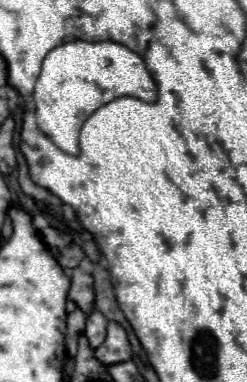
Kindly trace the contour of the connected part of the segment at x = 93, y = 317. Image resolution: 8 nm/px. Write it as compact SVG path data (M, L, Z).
M92 311L86 319L86 329L84 335L88 337L88 343L92 349L96 349L104 337L106 337L106 317L100 311Z

